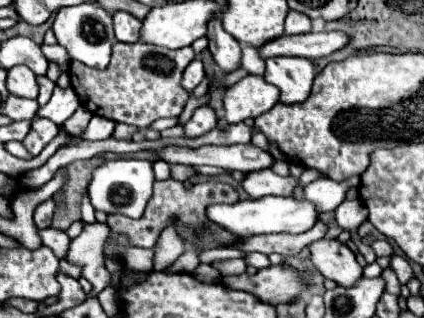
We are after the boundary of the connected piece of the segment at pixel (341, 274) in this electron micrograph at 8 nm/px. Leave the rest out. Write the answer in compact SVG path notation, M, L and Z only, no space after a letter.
M314 241L310 245L310 253L316 269L326 279L332 279L342 287L350 287L362 277L362 267L356 261L356 255L338 241Z

